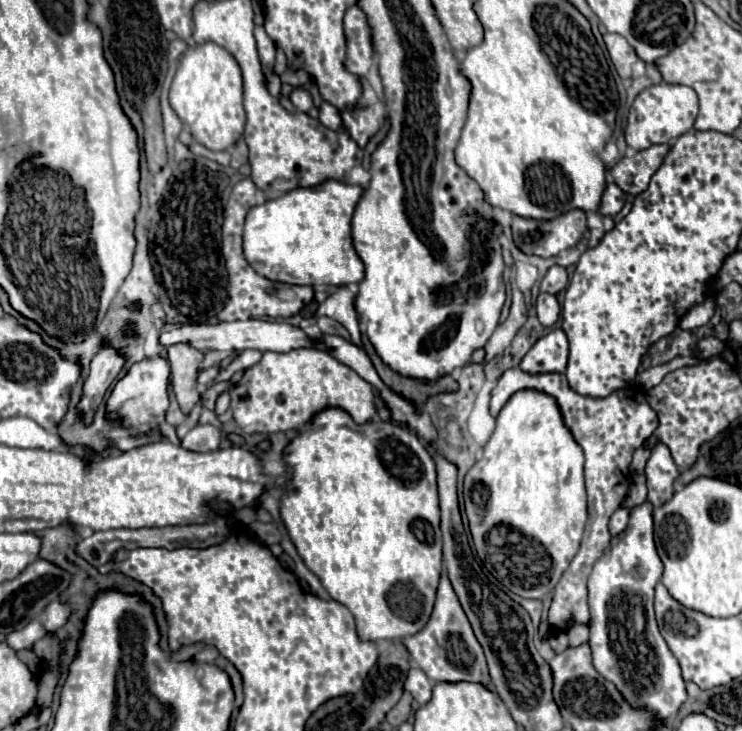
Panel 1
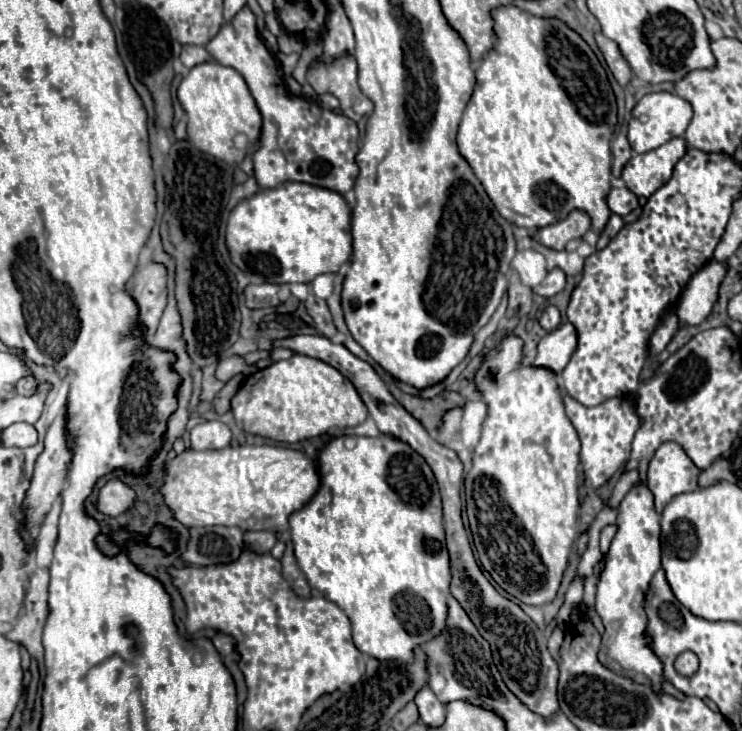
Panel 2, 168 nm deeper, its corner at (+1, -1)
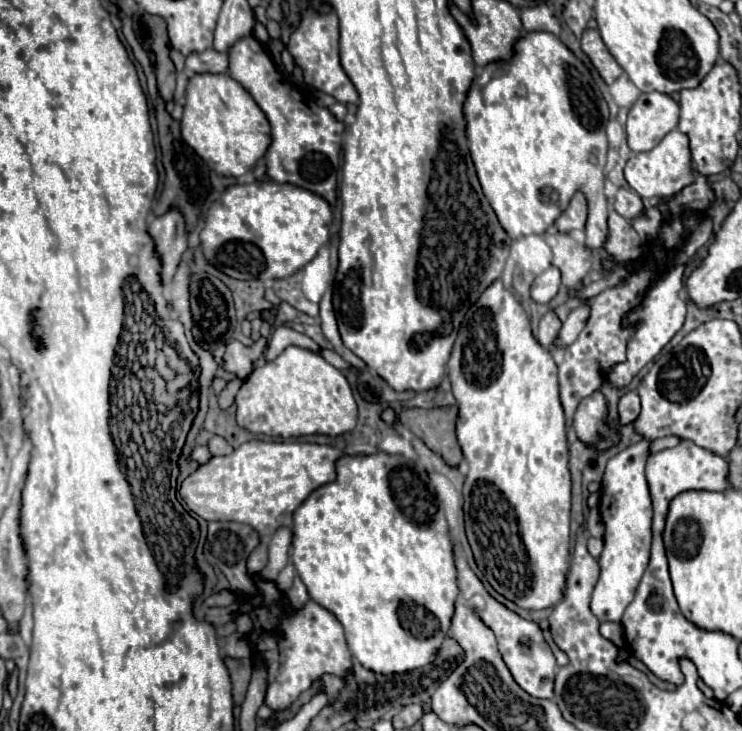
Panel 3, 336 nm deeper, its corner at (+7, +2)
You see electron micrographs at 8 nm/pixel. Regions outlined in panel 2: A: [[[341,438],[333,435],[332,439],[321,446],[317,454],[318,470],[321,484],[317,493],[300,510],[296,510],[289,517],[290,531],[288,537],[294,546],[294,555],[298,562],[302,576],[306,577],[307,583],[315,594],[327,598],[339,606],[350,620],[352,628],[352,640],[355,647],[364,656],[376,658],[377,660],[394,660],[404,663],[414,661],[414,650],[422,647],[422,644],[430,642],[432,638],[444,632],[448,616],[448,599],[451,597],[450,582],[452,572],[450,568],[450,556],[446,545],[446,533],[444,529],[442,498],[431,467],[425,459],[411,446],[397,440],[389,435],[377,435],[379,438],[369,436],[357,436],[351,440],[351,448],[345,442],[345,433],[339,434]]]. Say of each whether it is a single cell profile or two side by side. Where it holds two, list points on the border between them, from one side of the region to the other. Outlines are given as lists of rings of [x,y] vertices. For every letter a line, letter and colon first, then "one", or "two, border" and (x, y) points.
A: one

